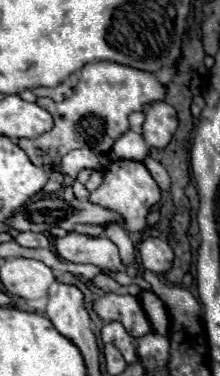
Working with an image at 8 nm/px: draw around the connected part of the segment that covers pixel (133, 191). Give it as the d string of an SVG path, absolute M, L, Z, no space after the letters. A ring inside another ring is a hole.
M128 159L112 161L104 171L100 187L90 193L92 203L114 209L124 217L124 229L128 233L136 233L146 227L146 215L156 205L158 199L160 199L160 189L152 179L152 175L148 173L146 165L140 161L128 161Z

